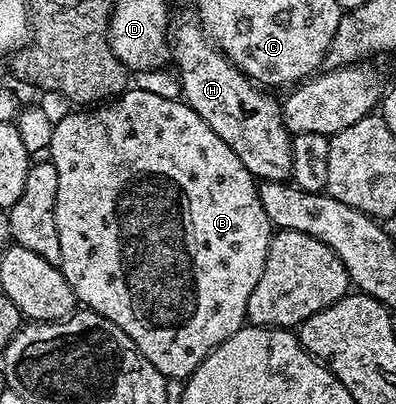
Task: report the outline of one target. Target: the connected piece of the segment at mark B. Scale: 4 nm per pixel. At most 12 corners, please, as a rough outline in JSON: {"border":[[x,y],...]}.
{"border":[[149,89],[71,111],[61,273],[167,379],[247,321],[275,226]]}

